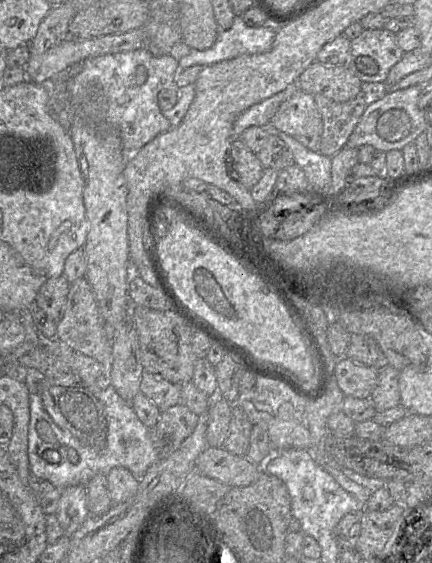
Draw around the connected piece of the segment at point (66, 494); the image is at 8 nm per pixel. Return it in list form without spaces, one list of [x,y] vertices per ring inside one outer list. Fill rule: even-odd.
[[[72,485],[62,489],[56,515],[64,536],[71,538],[88,514],[85,485]]]

